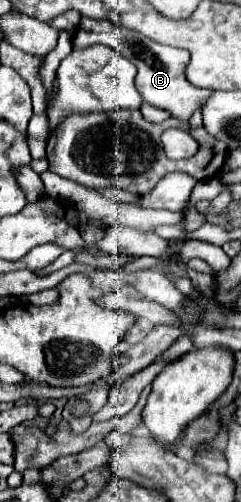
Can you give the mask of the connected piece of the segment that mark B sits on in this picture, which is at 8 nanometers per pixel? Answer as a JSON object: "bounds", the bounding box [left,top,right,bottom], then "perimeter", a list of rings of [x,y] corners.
{"bounds":[74,17,212,121],"perimeter":[[[80,17],[80,23],[74,33],[74,49],[84,49],[90,45],[108,45],[110,49],[128,57],[138,67],[136,85],[138,85],[138,91],[144,97],[144,101],[152,103],[154,107],[164,107],[166,111],[172,113],[172,117],[188,121],[190,115],[208,101],[208,95],[212,95],[212,89],[200,89],[200,87],[194,87],[192,83],[188,83],[184,71],[190,61],[190,53],[186,49],[160,45],[160,43],[140,35],[138,31],[126,29],[110,19]]]}

